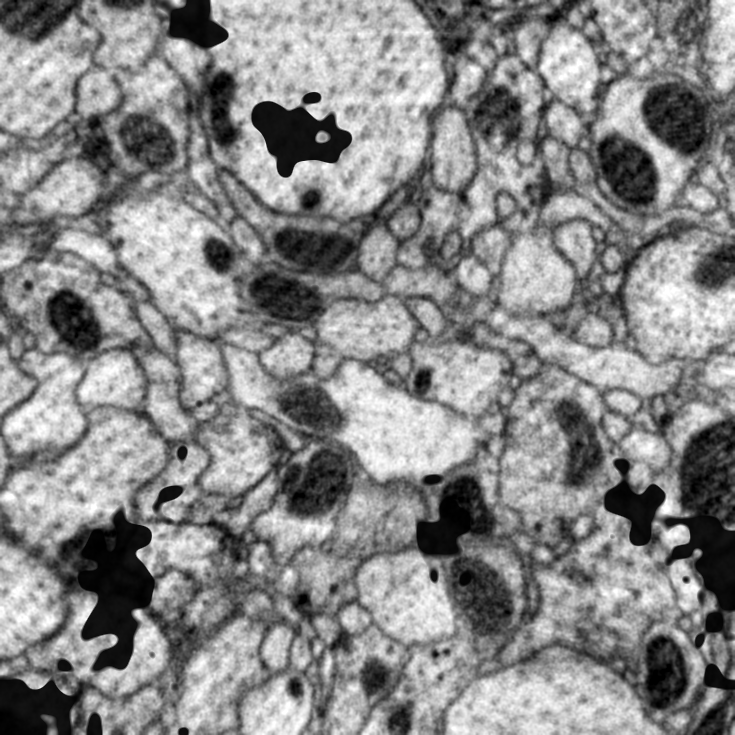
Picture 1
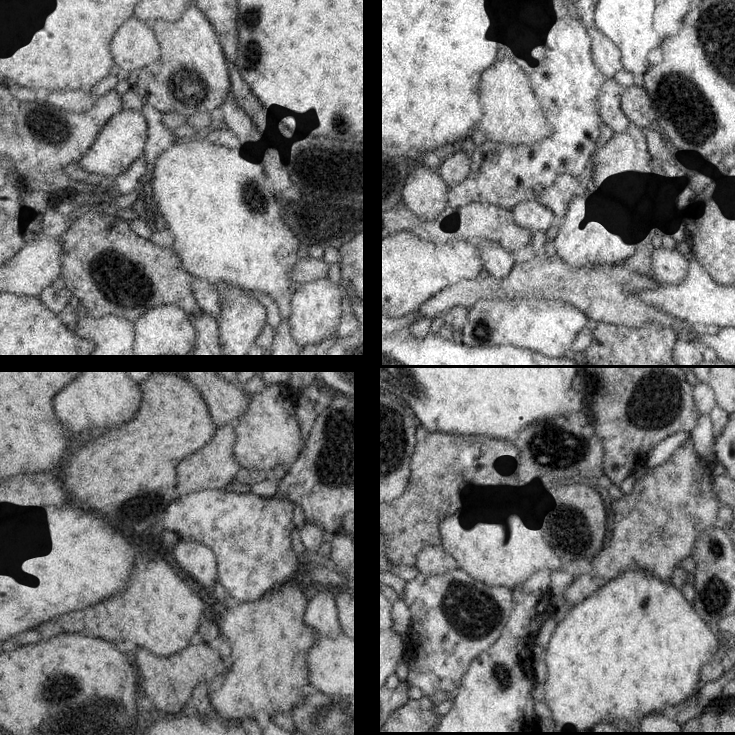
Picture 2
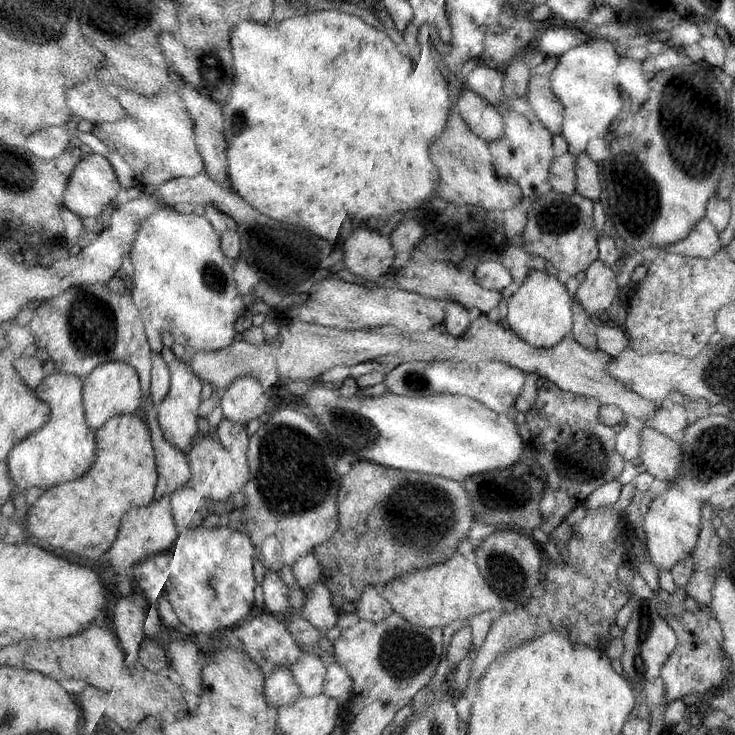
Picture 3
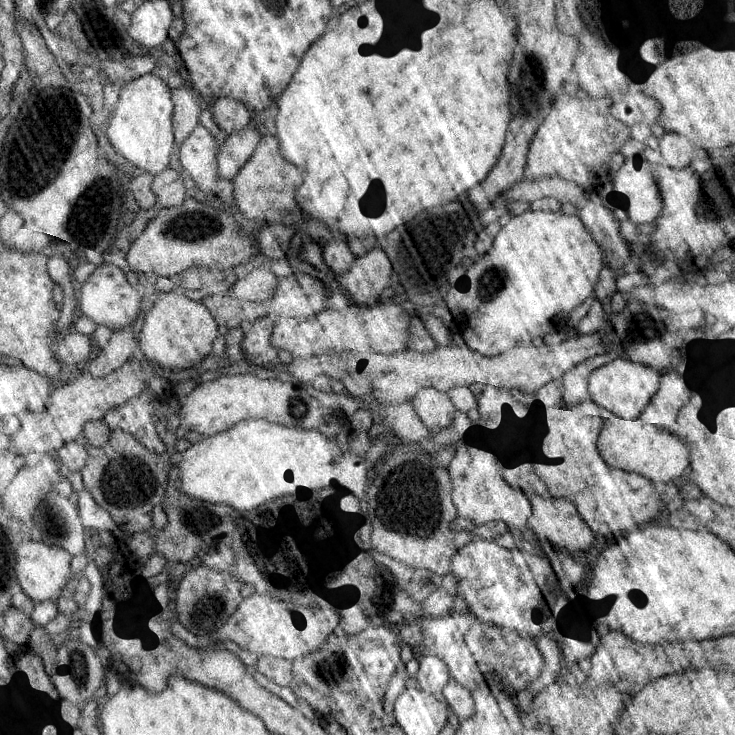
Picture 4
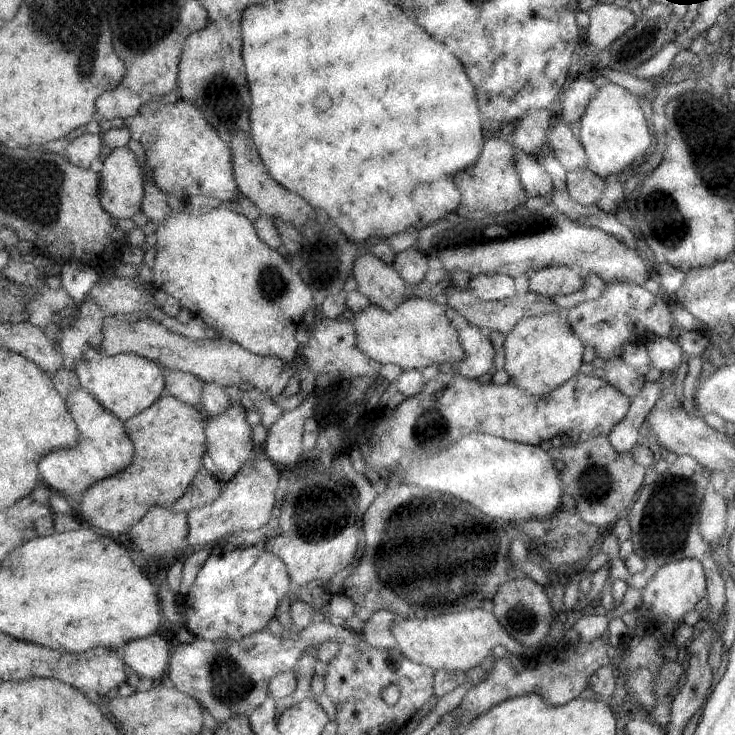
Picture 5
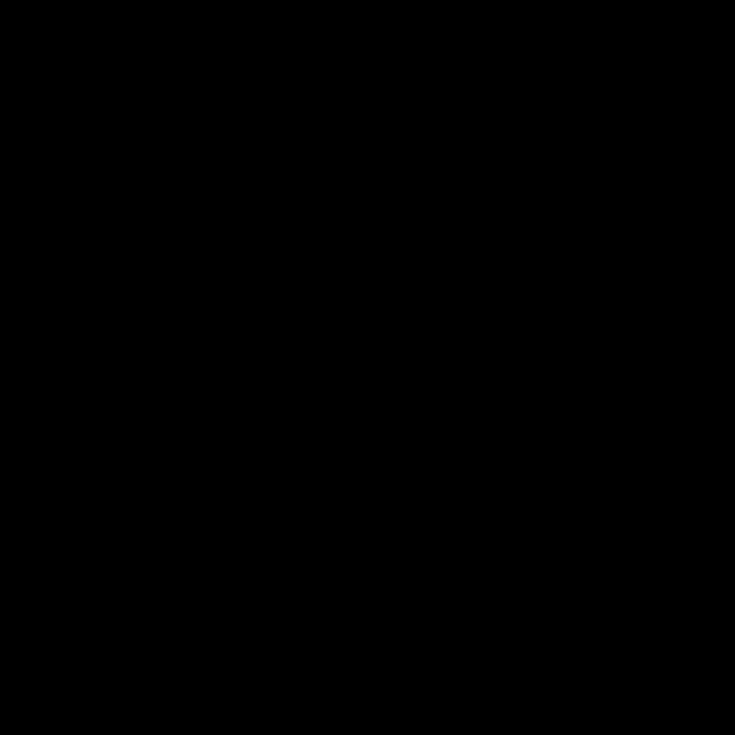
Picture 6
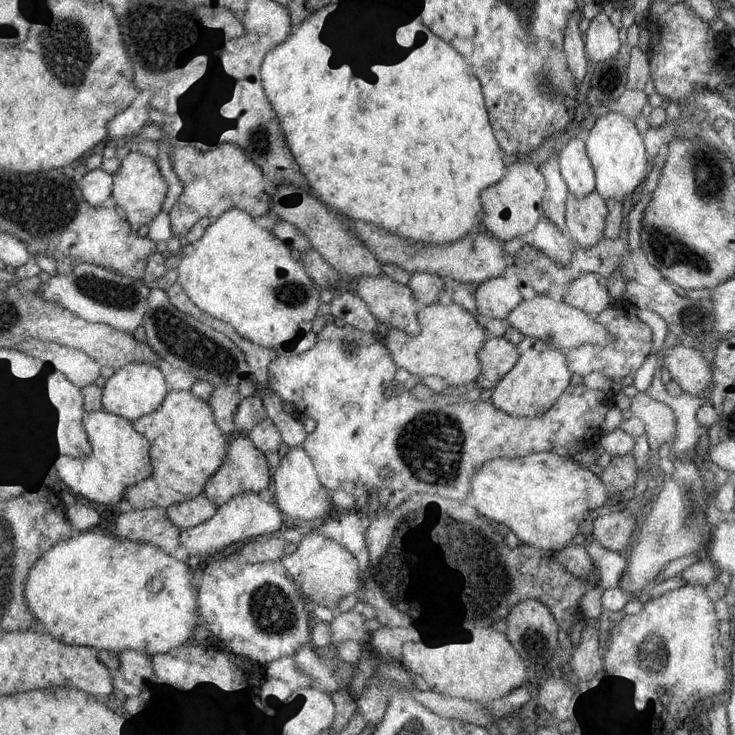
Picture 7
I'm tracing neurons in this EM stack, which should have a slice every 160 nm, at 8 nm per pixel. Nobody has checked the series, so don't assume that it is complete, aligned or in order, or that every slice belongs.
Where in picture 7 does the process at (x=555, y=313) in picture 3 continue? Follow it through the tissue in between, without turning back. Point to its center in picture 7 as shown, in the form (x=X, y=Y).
(x=535, y=383)

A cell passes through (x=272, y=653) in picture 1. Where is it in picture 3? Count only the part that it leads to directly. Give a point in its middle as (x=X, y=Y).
(x=281, y=688)

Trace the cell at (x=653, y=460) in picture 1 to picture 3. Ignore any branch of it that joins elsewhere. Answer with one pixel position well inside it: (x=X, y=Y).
(x=660, y=454)

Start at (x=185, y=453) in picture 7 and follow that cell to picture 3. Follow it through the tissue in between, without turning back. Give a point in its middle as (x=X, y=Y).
(x=82, y=517)

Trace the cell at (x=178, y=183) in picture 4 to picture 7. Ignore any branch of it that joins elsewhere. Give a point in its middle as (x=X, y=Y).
(x=585, y=220)

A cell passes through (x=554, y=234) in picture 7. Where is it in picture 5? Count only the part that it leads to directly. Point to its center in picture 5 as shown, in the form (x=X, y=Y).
(x=537, y=183)

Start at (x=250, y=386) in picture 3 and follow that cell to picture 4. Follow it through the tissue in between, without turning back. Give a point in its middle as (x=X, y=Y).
(x=433, y=410)

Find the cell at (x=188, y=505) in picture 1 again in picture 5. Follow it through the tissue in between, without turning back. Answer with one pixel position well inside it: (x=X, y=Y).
(x=162, y=531)

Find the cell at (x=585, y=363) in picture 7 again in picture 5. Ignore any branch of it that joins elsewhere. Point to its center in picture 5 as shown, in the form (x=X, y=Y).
(x=604, y=324)

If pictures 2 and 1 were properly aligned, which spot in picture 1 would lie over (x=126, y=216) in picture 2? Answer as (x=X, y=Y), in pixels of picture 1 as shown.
(x=88, y=258)

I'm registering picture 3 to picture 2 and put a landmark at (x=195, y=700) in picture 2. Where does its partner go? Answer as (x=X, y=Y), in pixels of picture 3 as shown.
(x=140, y=721)

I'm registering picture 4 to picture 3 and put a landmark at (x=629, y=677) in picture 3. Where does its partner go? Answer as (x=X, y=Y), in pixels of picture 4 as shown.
(x=97, y=698)

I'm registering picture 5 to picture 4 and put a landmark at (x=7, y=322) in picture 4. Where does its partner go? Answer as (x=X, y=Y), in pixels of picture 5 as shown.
(x=715, y=325)

